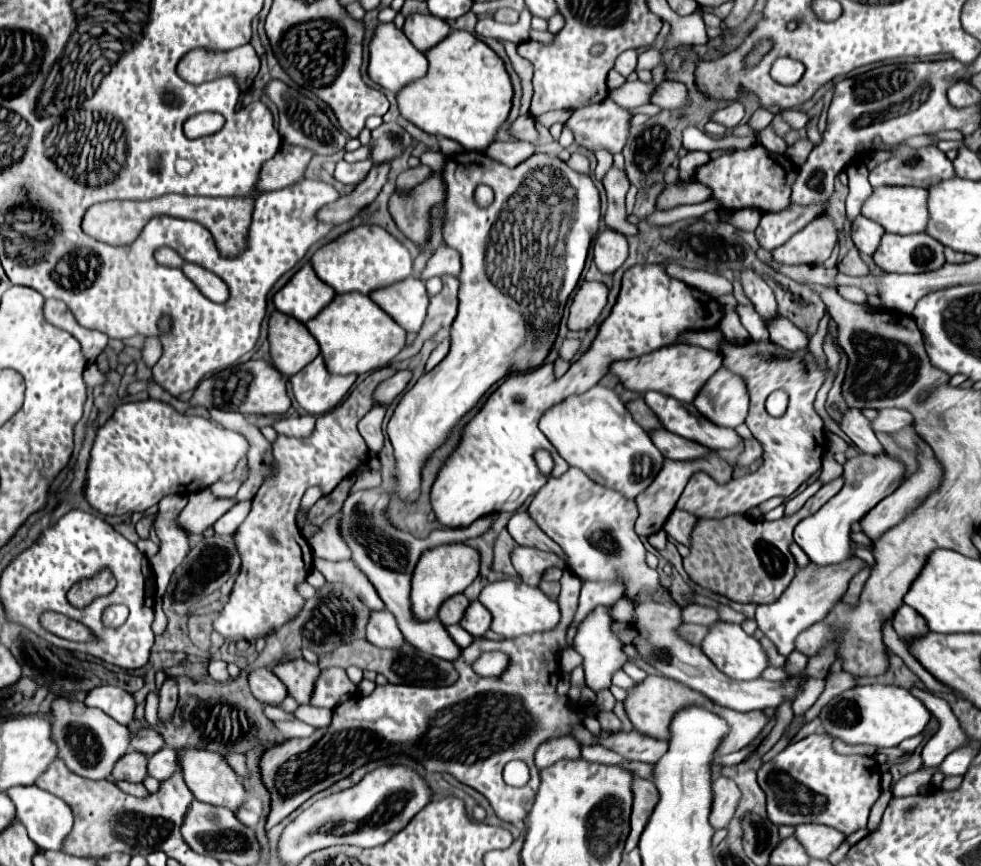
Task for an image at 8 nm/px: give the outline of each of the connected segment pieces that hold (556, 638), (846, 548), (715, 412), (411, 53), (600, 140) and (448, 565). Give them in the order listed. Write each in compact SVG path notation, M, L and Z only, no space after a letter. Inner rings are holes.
M563 570L561 594L557 598L561 620L555 630L513 640L475 638L469 648L461 650L459 660L453 662L459 680L451 686L425 688L385 684L363 698L355 696L357 686L347 678L343 668L321 670L311 704L329 710L337 706L333 710L333 722L327 728L319 728L311 738L293 738L263 754L263 782L271 792L267 830L297 810L313 794L351 776L357 768L393 754L413 758L427 772L451 774L455 780L481 792L501 820L511 824L523 822L539 788L539 770L533 762L537 746L553 736L569 734L571 724L579 722L577 712L571 712L565 704L567 700L557 696L555 688L559 682L557 672L561 672L559 656L569 648L567 628L577 612L581 584L583 582L571 570ZM493 650L505 652L509 658L505 672L493 678L477 676L477 672L473 672L473 662L483 652ZM509 760L525 760L531 768L531 780L525 786L515 788L505 784L501 772Z
M859 454L845 462L845 486L843 490L833 496L819 512L801 520L795 526L795 542L805 550L817 566L831 566L841 564L853 556L851 548L851 524L861 520L869 510L873 510L883 498L895 492L901 484L903 464L891 456L867 456Z
M721 368L697 394L697 410L717 426L737 428L749 414L749 396L741 376Z
M393 22L389 24L379 24L375 30L375 36L369 44L369 76L375 84L379 84L381 88L399 94L401 88L405 88L407 84L411 84L413 80L419 80L427 74L427 58L423 52L419 52L409 40L407 36L395 28Z
M605 98L599 104L579 108L567 120L567 126L575 134L575 142L589 148L609 148L613 154L623 150L629 138L631 112Z
M445 544L425 550L415 566L411 580L411 612L419 622L427 622L437 616L441 602L463 592L479 574L479 552L465 544Z

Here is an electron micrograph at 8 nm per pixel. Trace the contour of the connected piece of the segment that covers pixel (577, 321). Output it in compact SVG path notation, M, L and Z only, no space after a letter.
M583 282L573 298L569 330L589 330L607 304L607 286L603 282Z

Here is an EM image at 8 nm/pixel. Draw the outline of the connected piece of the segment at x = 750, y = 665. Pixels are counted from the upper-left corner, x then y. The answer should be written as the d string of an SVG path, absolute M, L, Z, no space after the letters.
M727 622L713 624L711 630L709 630L709 634L705 636L705 640L701 642L701 648L709 656L709 660L723 674L727 674L733 680L757 680L757 678L761 678L763 670L769 666L767 652L759 644L759 640L755 640L749 634L745 634L739 624L727 624Z

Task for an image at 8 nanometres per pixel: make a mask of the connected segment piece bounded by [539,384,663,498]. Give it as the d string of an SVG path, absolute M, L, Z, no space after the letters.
M601 384L549 408L539 428L569 466L581 468L593 480L627 498L641 494L663 468L663 454L651 442L649 434L629 416L619 394Z

